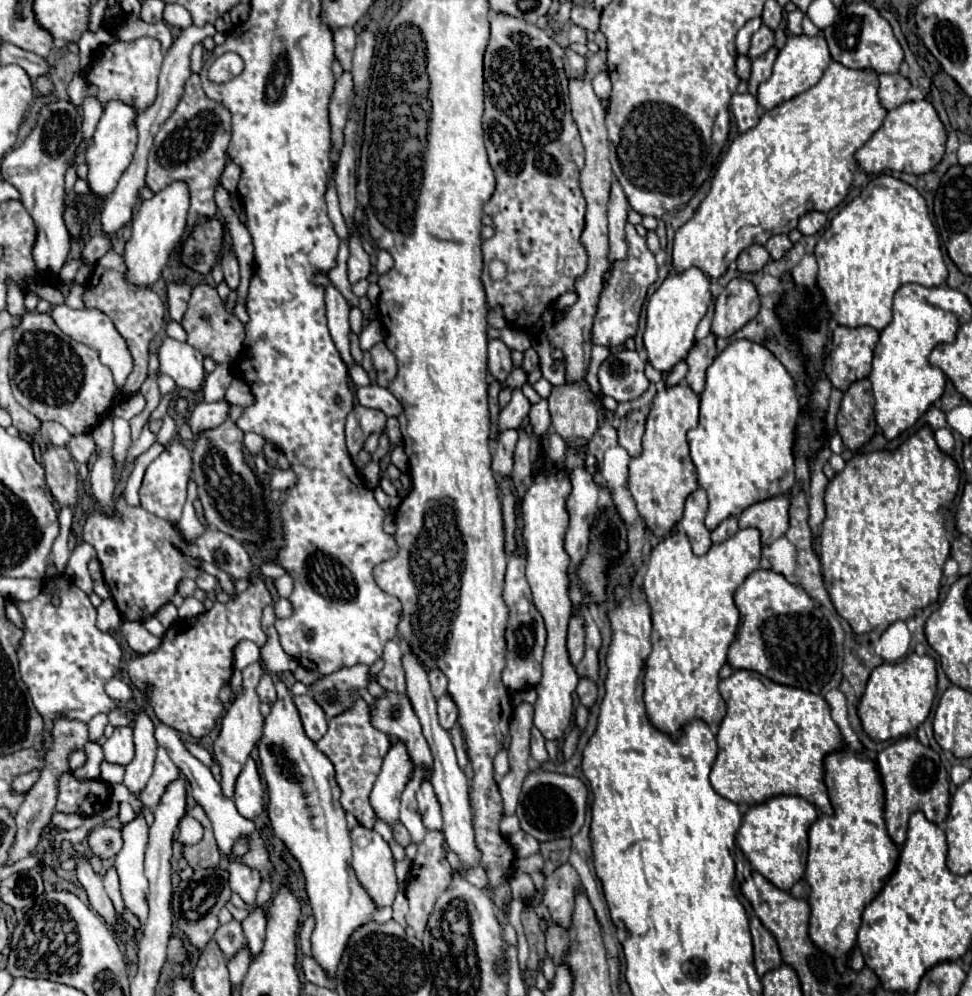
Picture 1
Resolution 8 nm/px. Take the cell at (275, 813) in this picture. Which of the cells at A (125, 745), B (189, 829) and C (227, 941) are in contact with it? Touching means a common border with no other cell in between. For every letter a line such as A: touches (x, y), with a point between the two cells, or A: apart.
A: apart
B: apart
C: apart

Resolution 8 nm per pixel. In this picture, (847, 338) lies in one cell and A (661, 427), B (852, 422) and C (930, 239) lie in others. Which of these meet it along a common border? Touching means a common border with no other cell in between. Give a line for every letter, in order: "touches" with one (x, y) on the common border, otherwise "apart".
A: apart
B: touches (855, 381)
C: touches (858, 325)

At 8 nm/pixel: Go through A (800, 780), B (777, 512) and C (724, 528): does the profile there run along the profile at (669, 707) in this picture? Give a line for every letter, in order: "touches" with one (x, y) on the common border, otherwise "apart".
A: touches (723, 700)
B: touches (757, 530)
C: touches (726, 539)

